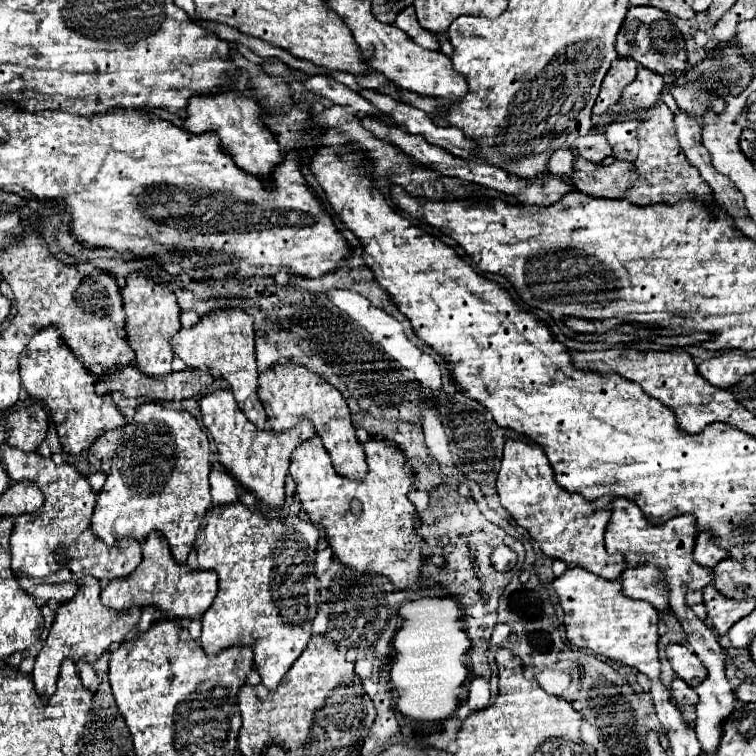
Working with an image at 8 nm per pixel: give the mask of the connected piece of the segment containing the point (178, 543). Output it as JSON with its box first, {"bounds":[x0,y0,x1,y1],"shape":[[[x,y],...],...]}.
{"bounds":[91,401,212,565],"shape":[[[153,401],[139,405],[135,419],[121,429],[121,441],[113,457],[111,473],[97,495],[91,519],[95,537],[105,541],[105,545],[115,545],[127,537],[141,541],[149,535],[149,531],[161,531],[169,541],[173,559],[183,565],[212,503],[209,484],[211,468],[208,435],[191,413],[165,409]]]}

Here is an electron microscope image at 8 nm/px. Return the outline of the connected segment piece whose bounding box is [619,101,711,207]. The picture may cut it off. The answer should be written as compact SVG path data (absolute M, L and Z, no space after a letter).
M657 101L655 105L647 109L633 109L633 111L621 111L619 119L635 119L639 123L637 137L641 145L641 153L635 159L637 171L641 173L637 185L629 189L625 199L629 199L635 205L651 205L651 203L679 203L685 199L711 199L709 185L701 179L699 171L687 161L685 153L679 147L677 135L673 133L673 115L669 107L663 101Z

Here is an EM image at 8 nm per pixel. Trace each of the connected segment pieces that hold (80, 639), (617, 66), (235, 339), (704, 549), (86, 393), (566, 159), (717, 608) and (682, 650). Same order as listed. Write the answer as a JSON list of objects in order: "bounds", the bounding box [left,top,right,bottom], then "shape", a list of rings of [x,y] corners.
[{"bounds":[31,577,141,699],"shape":[[[85,577],[85,585],[81,585],[81,589],[77,591],[77,597],[73,597],[73,601],[67,601],[65,605],[57,609],[49,637],[43,649],[39,651],[33,673],[31,673],[35,691],[43,699],[49,699],[55,693],[61,663],[65,659],[71,659],[73,663],[81,663],[81,661],[95,663],[109,649],[113,641],[125,641],[135,631],[135,625],[139,623],[139,617],[141,617],[141,609],[131,607],[129,611],[123,611],[123,613],[105,609],[99,601],[99,591],[101,589],[97,581],[93,581],[93,577]]]},{"bounds":[593,57,637,115],"shape":[[[617,57],[609,69],[609,73],[603,79],[599,97],[595,101],[593,107],[593,115],[601,115],[605,113],[611,105],[615,105],[623,93],[623,89],[633,81],[637,73],[637,61],[633,61],[631,57]]]},{"bounds":[171,309,265,429],"shape":[[[227,309],[227,311],[215,311],[205,315],[195,329],[179,331],[177,337],[173,337],[171,347],[177,357],[185,361],[187,367],[193,369],[207,369],[217,371],[231,387],[233,397],[245,417],[257,427],[265,429],[265,409],[257,397],[257,365],[255,365],[255,341],[253,341],[253,319],[241,311],[241,309]]]},{"bounds":[693,533,727,569],"shape":[[[699,533],[695,539],[695,549],[693,549],[693,559],[705,567],[705,569],[713,569],[719,561],[723,561],[727,557],[727,551],[715,547],[711,543],[709,533]]]},{"bounds":[19,327,123,455],"shape":[[[49,327],[39,331],[21,351],[19,367],[23,389],[51,411],[49,415],[57,427],[59,443],[67,455],[83,455],[103,433],[123,425],[123,415],[113,405],[111,395],[99,397],[95,393],[95,377],[81,365],[81,361],[75,359],[57,329]]]},{"bounds":[549,147,573,175],"shape":[[[561,147],[557,149],[557,153],[553,153],[553,157],[549,159],[549,171],[555,175],[571,175],[573,173],[573,153],[569,147]]]},{"bounds":[703,585,755,635],"shape":[[[707,585],[703,587],[703,605],[707,609],[707,623],[711,623],[719,635],[725,635],[729,627],[755,609],[755,599],[733,601],[717,593],[713,585]]]},{"bounds":[665,643,705,687],"shape":[[[671,643],[665,647],[667,661],[671,663],[673,671],[691,687],[699,685],[705,679],[705,667],[697,659],[697,655],[689,649],[687,643]]]}]

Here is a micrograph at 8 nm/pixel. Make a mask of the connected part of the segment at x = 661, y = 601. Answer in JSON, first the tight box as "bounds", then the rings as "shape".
{"bounds":[619,563,669,611],"shape":[[[643,563],[637,567],[627,567],[619,577],[623,589],[621,593],[627,597],[649,601],[655,609],[663,611],[669,609],[665,583],[661,581],[661,575],[657,573],[657,567],[651,563]]]}

